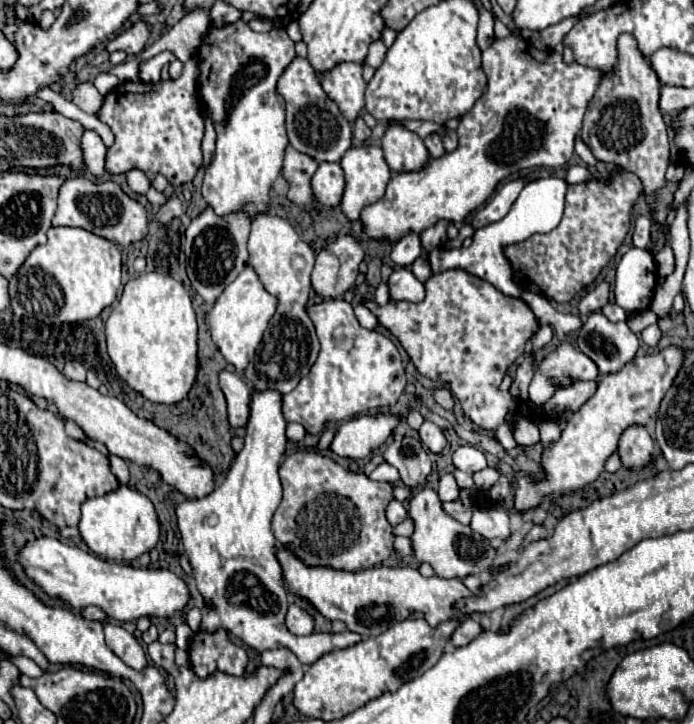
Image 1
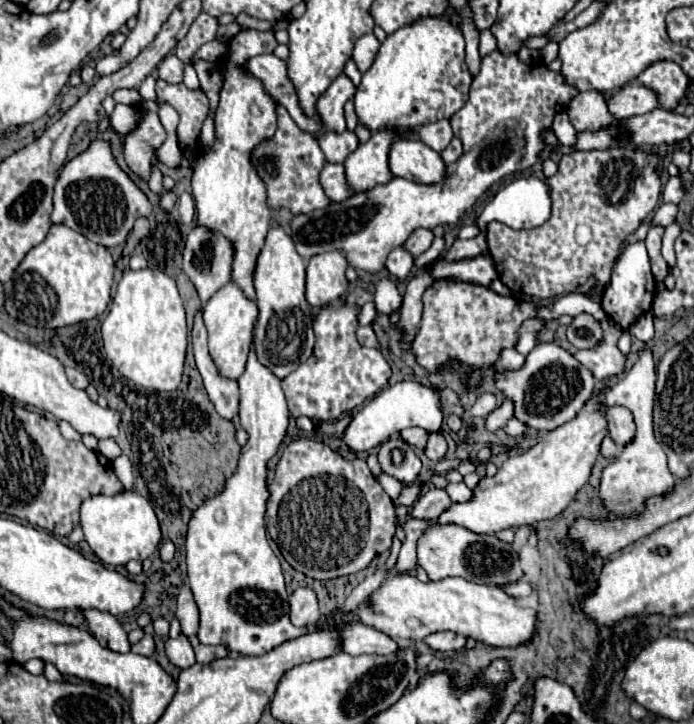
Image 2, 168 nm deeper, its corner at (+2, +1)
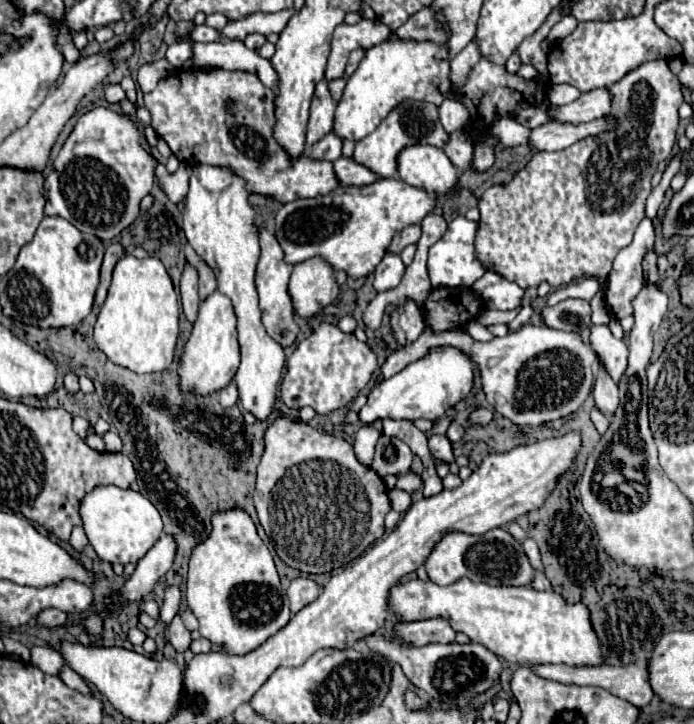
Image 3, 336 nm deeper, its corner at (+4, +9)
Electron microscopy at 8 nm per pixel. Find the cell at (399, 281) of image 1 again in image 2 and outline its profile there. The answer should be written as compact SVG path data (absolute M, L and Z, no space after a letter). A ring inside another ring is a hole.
M383 278L375 290L375 306L381 314L391 314L403 304L403 294L393 278Z

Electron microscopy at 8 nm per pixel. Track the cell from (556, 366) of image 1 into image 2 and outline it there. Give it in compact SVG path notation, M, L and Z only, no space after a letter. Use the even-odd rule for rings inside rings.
M609 318L603 320L603 324L611 324L611 346L603 344L595 350L577 350L573 354L585 368L591 370L597 380L607 380L625 368L625 356L617 348L617 340L623 330L617 328L617 324L613 324Z

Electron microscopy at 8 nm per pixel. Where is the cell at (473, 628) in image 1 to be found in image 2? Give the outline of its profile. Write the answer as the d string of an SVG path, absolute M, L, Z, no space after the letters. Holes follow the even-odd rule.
M435 632L435 634L427 636L425 642L437 652L455 652L455 650L465 648L467 638L461 634L455 634L455 632Z

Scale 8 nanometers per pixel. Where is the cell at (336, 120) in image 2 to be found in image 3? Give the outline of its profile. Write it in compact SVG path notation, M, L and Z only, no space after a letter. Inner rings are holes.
M321 80L315 86L315 94L309 108L309 124L307 124L307 142L305 146L311 148L317 140L321 140L325 134L331 132L333 124L333 112L335 112L335 100L329 94L327 82Z

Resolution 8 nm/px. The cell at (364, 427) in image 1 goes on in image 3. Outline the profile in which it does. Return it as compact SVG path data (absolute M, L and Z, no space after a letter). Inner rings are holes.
M451 346L431 348L423 358L407 364L401 372L397 372L389 380L383 380L381 384L377 384L371 390L367 404L361 408L359 418L365 424L373 424L375 420L381 420L381 418L435 420L443 416L449 406L455 406L459 400L463 400L471 392L473 378L475 378L473 368L475 368L475 362L459 348L451 348Z

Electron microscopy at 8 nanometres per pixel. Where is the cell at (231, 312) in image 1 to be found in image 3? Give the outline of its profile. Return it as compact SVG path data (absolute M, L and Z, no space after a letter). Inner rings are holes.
M213 292L207 300L199 304L197 320L193 322L193 330L189 340L183 346L183 354L179 358L179 384L183 392L193 392L201 396L209 396L225 388L239 366L239 344L235 336L235 312L231 308L231 300L221 292Z

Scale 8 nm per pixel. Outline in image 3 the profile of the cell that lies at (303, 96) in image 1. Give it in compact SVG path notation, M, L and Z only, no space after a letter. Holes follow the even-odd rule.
M223 40L209 44L195 42L191 50L191 60L197 68L211 66L223 70L245 70L255 74L263 86L271 90L277 88L277 74L271 68L271 62L261 58L257 50L249 50L241 40Z

